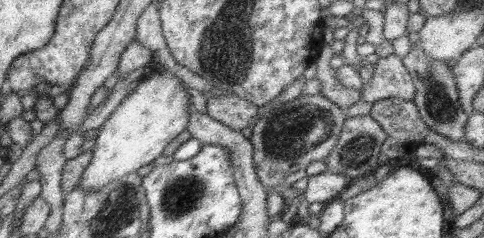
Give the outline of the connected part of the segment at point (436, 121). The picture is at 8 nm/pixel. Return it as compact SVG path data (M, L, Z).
M419 40L411 44L409 52L403 55L401 62L411 77L415 88L413 103L418 109L420 118L427 124L429 129L439 133L441 137L447 137L453 141L463 141L465 124L468 115L462 110L458 98L458 89L453 79L452 71L446 63L441 61L429 61L429 57L423 53Z

